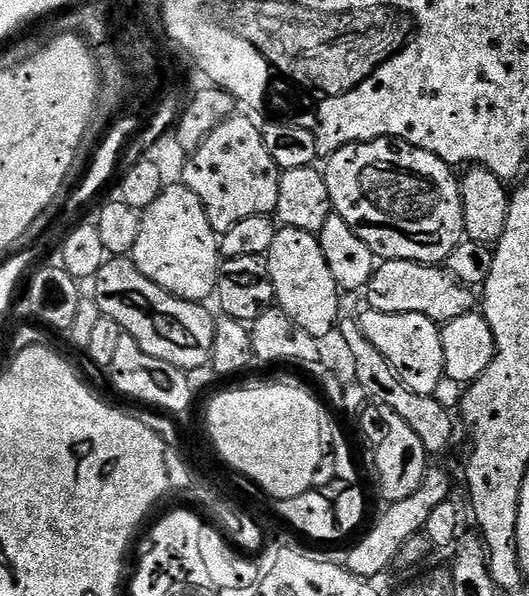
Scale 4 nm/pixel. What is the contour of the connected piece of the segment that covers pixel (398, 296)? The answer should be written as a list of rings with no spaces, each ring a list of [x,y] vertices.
[[[381,260],[368,280],[367,293],[367,308],[383,313],[426,315],[437,323],[458,319],[458,315],[473,312],[478,305],[477,294],[475,297],[471,288],[459,284],[447,268],[440,265],[423,265],[417,261]]]

